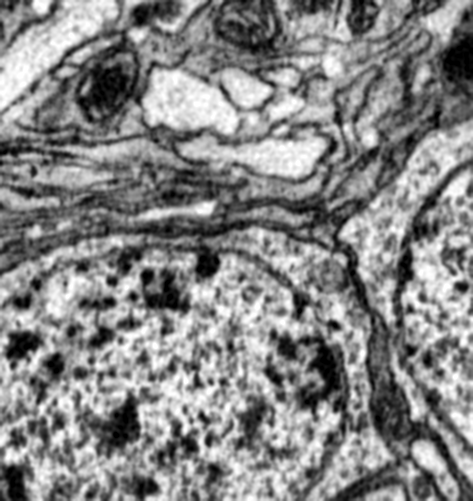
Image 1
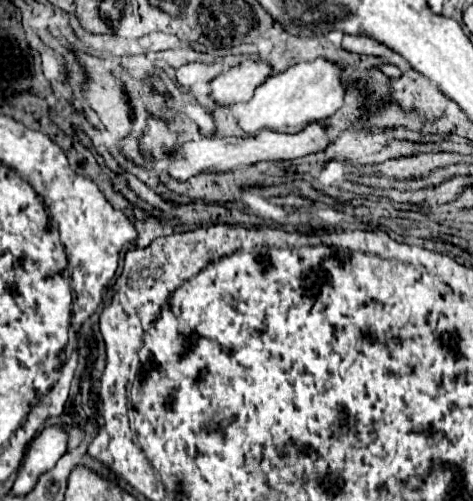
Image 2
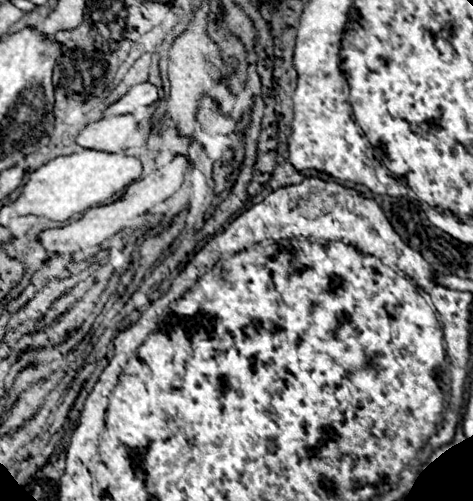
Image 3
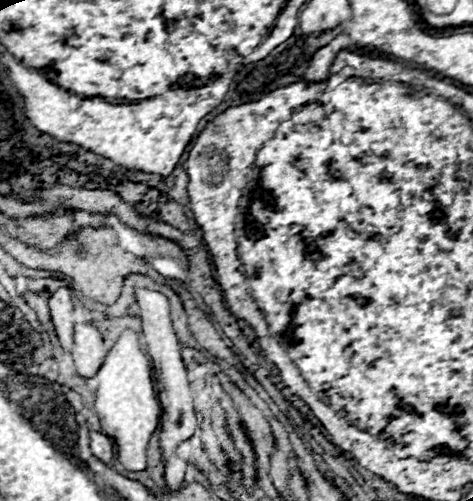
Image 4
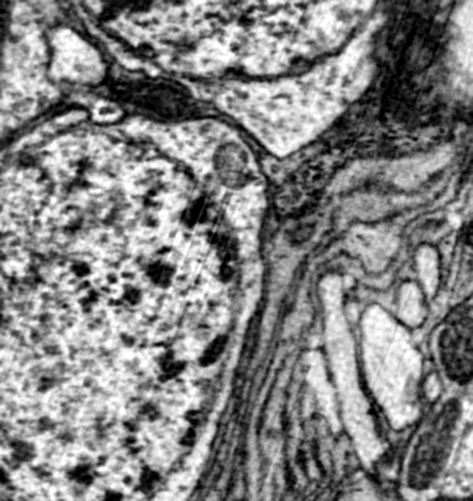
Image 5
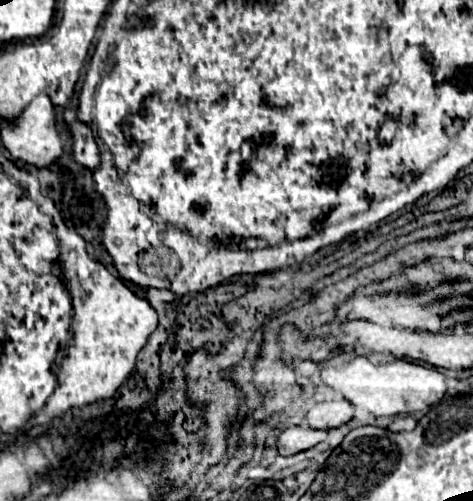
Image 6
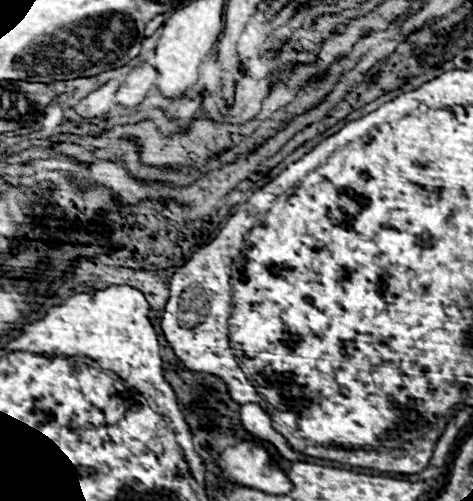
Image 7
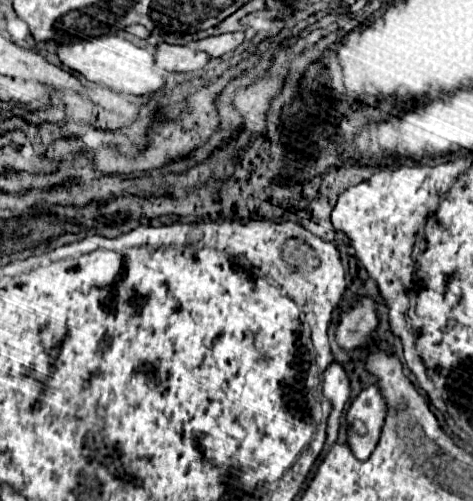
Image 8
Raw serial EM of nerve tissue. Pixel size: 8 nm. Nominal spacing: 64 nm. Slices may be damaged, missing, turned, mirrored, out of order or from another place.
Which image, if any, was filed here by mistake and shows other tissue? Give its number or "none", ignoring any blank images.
none

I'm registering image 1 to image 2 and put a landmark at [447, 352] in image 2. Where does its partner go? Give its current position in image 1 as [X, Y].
[25, 352]

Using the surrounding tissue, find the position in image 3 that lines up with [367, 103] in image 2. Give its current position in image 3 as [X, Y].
[40, 234]

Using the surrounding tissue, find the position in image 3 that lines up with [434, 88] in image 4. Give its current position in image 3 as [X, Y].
[449, 393]

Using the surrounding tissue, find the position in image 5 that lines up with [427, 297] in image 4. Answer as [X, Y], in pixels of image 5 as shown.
[70, 357]

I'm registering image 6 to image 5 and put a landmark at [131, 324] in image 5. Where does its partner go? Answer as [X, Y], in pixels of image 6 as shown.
[291, 135]

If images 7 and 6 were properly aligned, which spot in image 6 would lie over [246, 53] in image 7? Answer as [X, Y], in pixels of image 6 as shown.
[416, 332]

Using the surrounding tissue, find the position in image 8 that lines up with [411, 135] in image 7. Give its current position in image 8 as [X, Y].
[31, 293]

